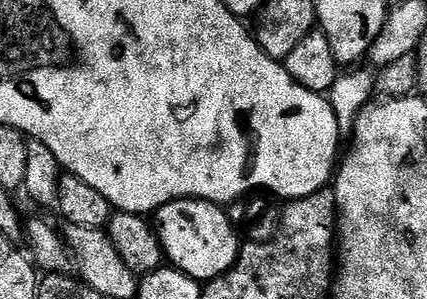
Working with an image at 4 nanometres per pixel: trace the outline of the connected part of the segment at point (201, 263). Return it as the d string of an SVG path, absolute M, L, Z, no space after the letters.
M170 200L154 213L153 227L159 233L166 263L194 280L215 280L239 259L241 239L235 233L236 225L220 205L207 200Z

